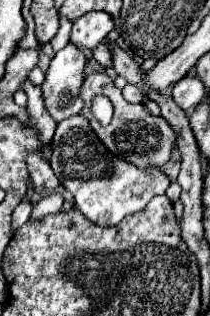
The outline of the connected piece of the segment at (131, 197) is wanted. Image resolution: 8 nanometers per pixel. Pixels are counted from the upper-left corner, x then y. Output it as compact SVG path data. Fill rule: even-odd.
M81 115L59 121L53 139L51 169L61 185L75 197L75 207L95 225L119 225L123 217L141 211L155 195L163 195L171 183L161 169L137 169L111 155Z

